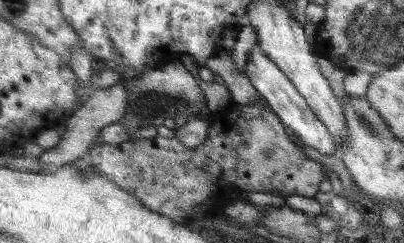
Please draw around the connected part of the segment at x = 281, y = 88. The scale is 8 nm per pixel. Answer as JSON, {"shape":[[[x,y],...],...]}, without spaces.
{"shape":[[[258,45],[251,50],[243,74],[264,97],[269,108],[277,114],[283,125],[291,127],[305,145],[309,145],[325,155],[337,153],[336,143],[328,132],[327,126],[311,111],[305,98],[297,91],[285,73],[270,60],[270,57]]]}

